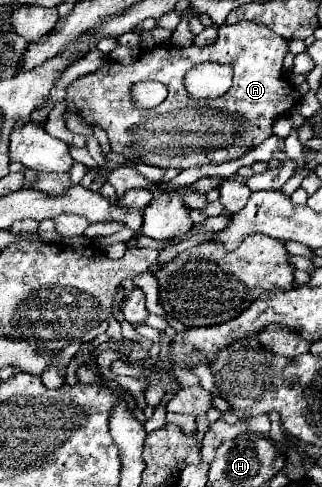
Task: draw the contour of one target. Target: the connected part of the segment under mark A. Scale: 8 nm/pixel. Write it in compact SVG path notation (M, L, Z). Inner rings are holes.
M241 21L237 25L221 25L219 39L213 45L205 47L171 47L161 45L151 51L141 53L141 57L133 65L121 65L113 61L105 61L105 67L74 80L66 89L65 99L69 102L65 112L78 115L90 127L101 125L109 137L109 145L113 153L123 155L131 165L145 163L159 169L189 169L203 165L219 165L243 157L257 145L261 145L269 135L273 135L273 123L279 115L295 106L295 99L300 99L298 89L283 79L283 60L288 53L288 41L279 37L269 29L263 29L257 23ZM215 61L233 67L233 85L231 89L217 99L193 99L185 89L185 75L191 67ZM139 81L161 81L167 85L167 99L153 109L137 109L131 97L131 87Z

